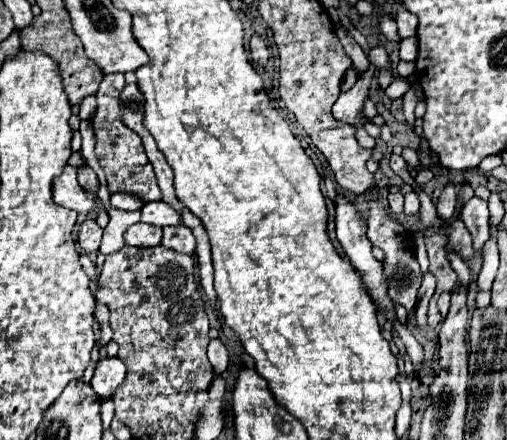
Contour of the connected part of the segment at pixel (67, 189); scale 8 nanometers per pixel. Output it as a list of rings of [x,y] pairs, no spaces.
[[[67,165],[65,171],[53,181],[53,201],[67,209],[73,209],[81,215],[89,215],[95,209],[97,195],[89,193],[77,183],[75,167]]]

